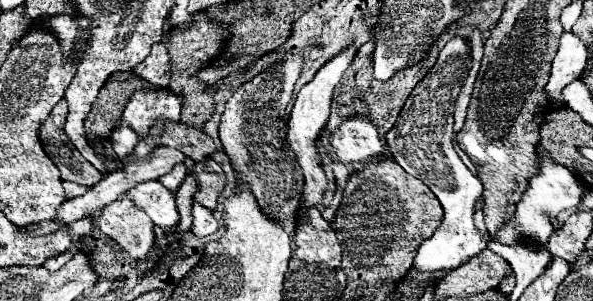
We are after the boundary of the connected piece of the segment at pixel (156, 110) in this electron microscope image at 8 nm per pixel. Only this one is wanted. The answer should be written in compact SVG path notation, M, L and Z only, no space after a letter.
M139 90L129 98L127 108L123 110L123 120L139 132L139 138L145 140L151 134L151 128L157 118L179 120L183 106L183 96L173 90Z

